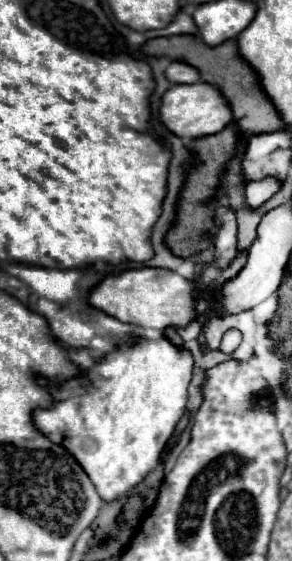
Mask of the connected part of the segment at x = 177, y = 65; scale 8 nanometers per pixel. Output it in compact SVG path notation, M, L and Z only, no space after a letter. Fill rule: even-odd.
M174 61L168 69L166 69L166 77L172 83L198 83L200 81L200 73L198 69L194 69L188 63L182 61Z

